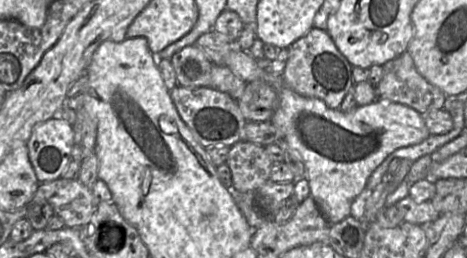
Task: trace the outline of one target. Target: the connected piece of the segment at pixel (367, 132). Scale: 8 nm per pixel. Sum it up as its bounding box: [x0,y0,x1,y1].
[224,49,431,224]

